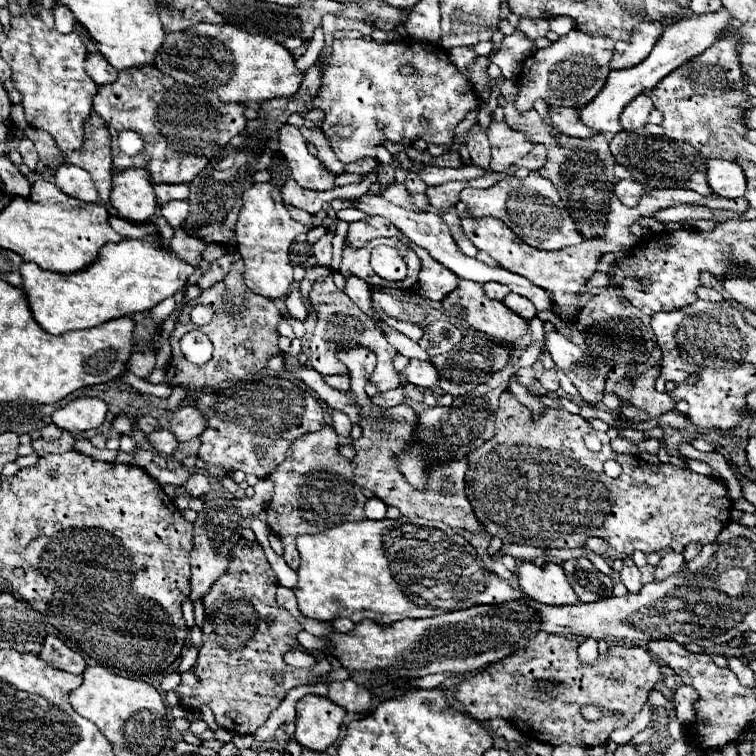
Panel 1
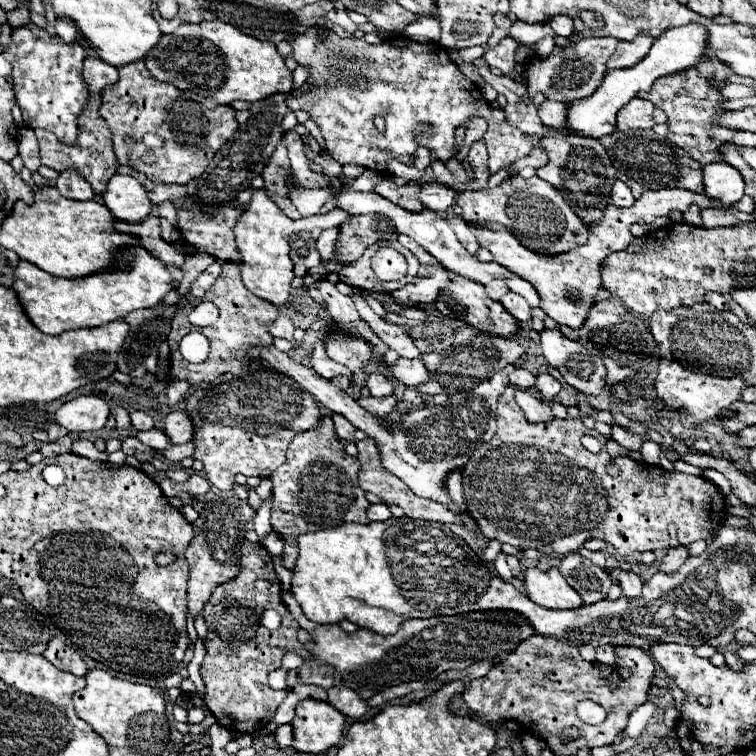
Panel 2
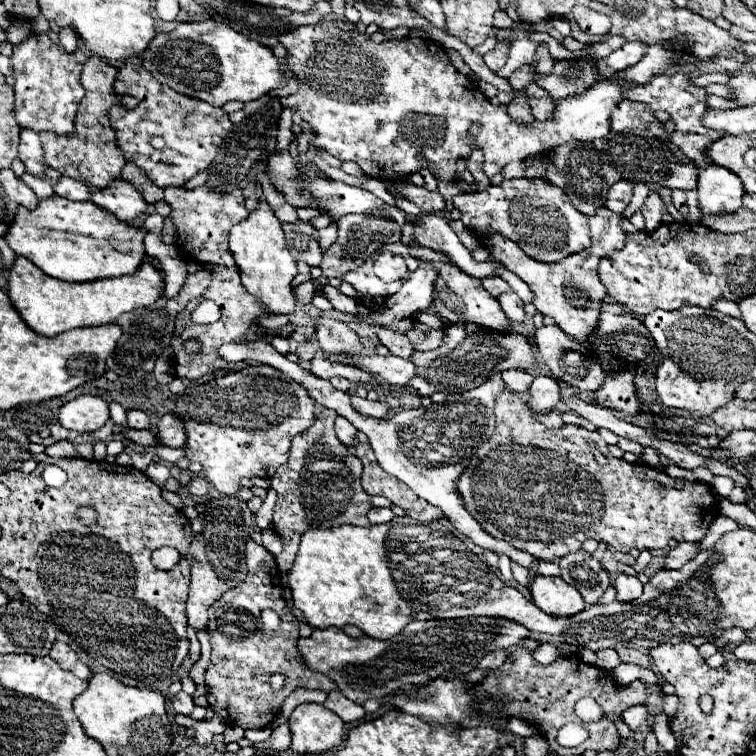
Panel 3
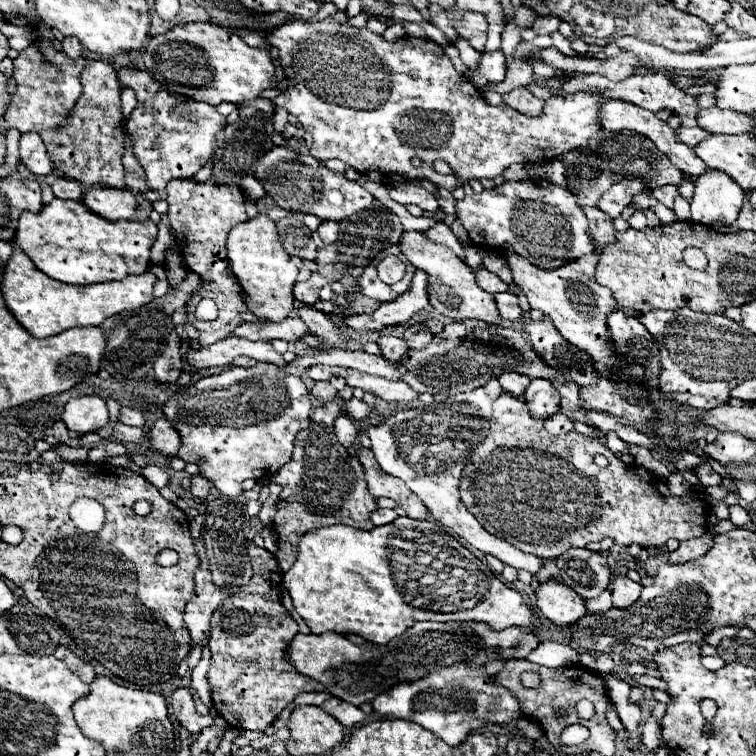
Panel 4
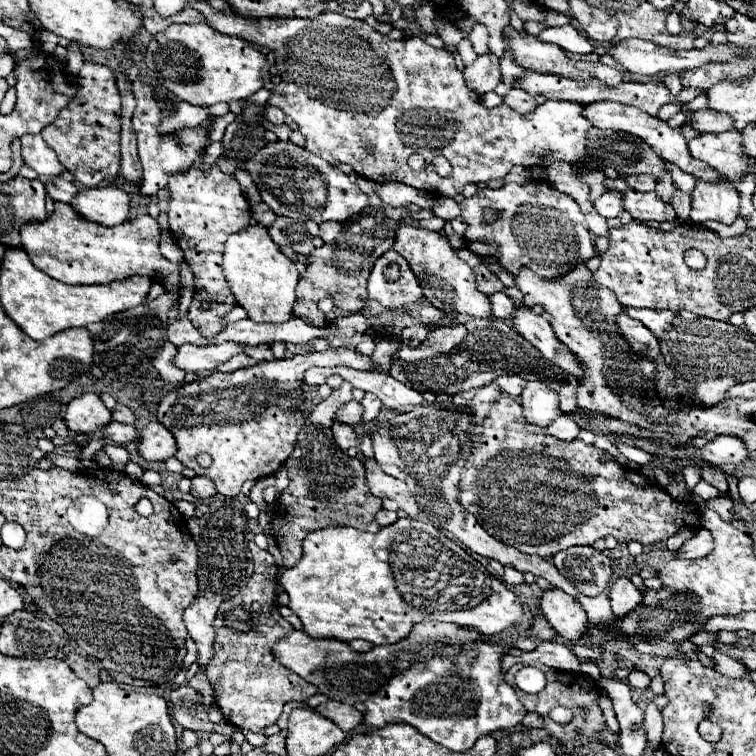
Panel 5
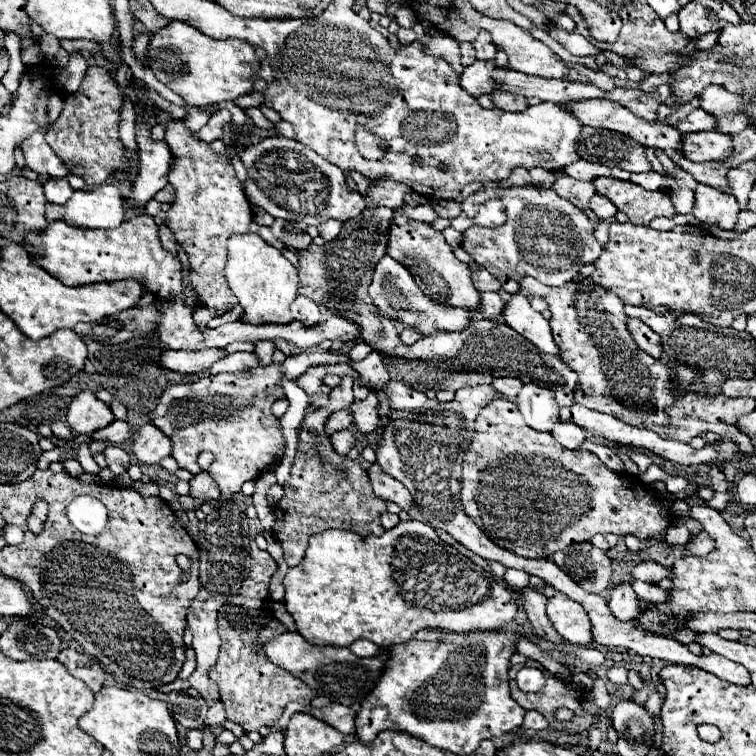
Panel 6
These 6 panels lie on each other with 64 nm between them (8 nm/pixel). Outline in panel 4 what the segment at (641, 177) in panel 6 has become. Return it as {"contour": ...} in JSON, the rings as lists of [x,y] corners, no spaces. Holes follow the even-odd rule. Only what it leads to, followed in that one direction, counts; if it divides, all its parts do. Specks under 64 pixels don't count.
{"contour":[[[622,180],[618,184],[612,184],[610,190],[600,198],[598,208],[604,210],[608,216],[618,218],[622,211],[632,200],[632,196],[636,196],[636,192],[640,192],[644,184],[640,180]]]}

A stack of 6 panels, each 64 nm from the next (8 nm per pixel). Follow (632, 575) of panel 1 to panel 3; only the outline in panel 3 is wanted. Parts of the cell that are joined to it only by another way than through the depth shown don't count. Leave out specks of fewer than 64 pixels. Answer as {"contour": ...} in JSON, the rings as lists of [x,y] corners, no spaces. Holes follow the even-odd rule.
{"contour":[[[618,574],[614,580],[614,588],[618,592],[618,600],[622,602],[636,600],[642,594],[642,582],[636,576],[628,576],[628,574]]]}

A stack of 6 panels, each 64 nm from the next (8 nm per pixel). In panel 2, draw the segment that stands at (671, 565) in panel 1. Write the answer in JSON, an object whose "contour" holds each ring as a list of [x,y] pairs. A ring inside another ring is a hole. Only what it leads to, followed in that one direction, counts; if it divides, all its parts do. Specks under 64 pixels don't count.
{"contour":[[[678,546],[678,548],[670,548],[664,556],[662,556],[662,560],[660,560],[660,572],[664,572],[664,574],[672,574],[672,572],[676,572],[684,562],[686,562],[686,558],[688,558],[688,550],[686,550],[686,546]]]}

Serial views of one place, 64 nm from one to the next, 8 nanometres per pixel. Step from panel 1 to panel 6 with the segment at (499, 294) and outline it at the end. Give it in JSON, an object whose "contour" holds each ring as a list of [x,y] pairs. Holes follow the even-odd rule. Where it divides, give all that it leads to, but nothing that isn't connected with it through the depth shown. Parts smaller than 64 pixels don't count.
{"contour":[[[478,264],[472,266],[472,280],[474,280],[474,286],[480,290],[480,292],[486,292],[486,290],[500,290],[500,282],[488,274],[486,268],[480,268]]]}

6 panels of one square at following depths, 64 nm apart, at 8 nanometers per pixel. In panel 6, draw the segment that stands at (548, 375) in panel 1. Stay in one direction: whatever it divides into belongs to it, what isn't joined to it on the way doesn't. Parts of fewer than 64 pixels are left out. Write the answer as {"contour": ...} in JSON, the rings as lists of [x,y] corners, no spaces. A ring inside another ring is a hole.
{"contour":[[[524,384],[520,394],[516,396],[516,404],[528,426],[552,432],[554,422],[558,422],[558,404],[552,396],[552,390],[542,388],[540,384]]]}

